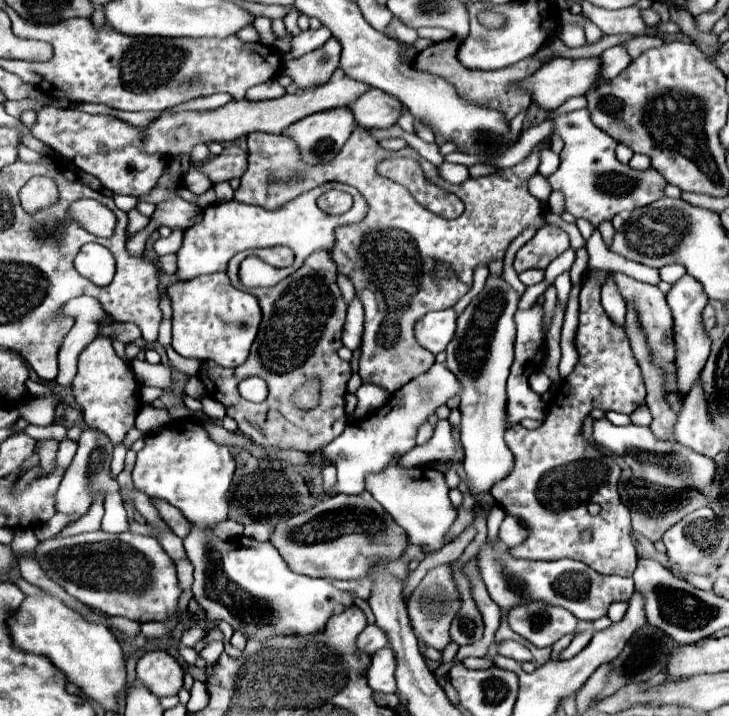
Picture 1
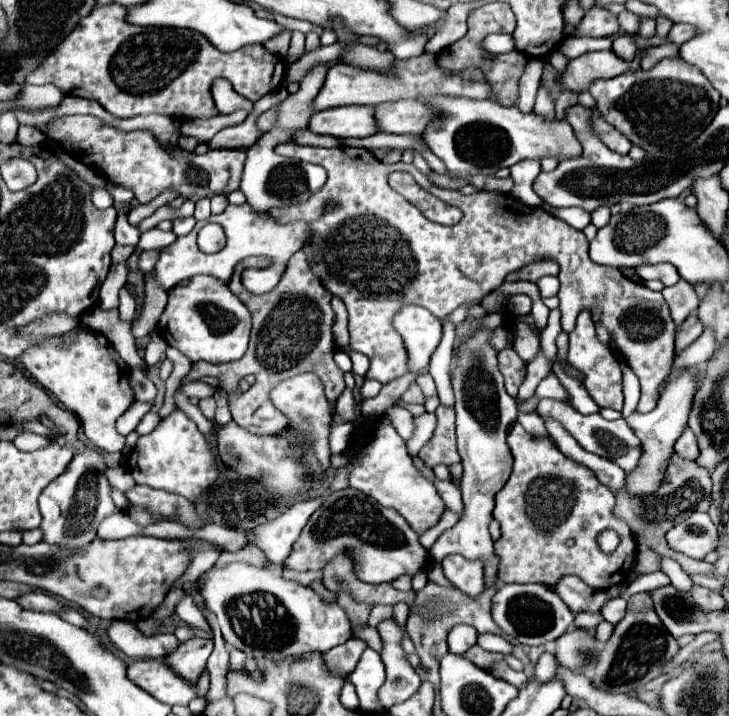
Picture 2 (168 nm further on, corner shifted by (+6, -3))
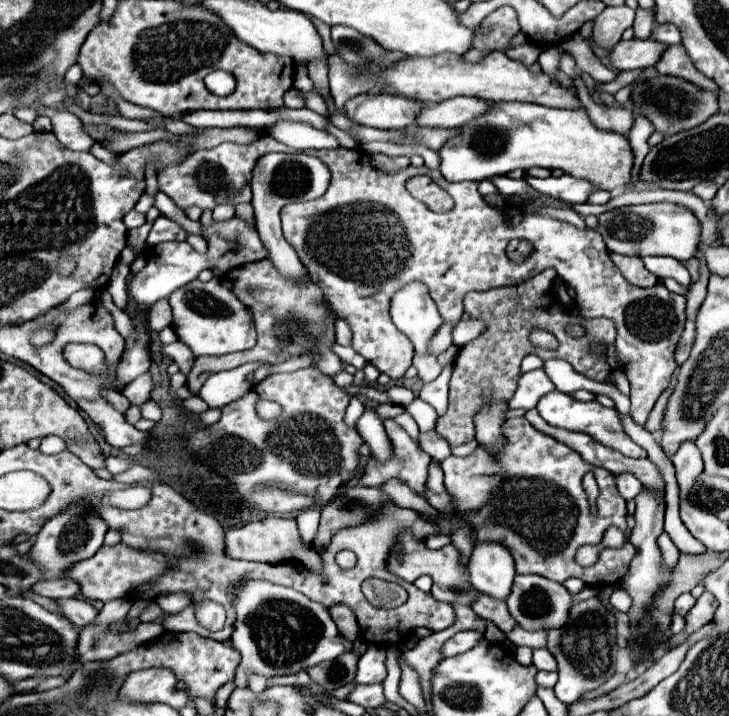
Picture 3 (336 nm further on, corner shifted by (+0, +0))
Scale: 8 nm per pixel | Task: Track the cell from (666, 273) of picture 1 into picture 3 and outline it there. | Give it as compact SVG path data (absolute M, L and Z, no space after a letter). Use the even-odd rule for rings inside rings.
M658 256L658 258L644 258L642 262L658 278L674 278L682 286L690 284L690 274L684 268L684 264L668 258L668 256L666 258L662 258L662 256Z

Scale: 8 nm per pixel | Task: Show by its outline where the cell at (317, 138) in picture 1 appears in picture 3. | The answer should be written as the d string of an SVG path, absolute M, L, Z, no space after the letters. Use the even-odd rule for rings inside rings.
M366 92L346 102L344 114L356 124L390 130L412 126L412 116L416 116L416 108L420 108L420 102L414 102L410 98L402 98L390 92Z

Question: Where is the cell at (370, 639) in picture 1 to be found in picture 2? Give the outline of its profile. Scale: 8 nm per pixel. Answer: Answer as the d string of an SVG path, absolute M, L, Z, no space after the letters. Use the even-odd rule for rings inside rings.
M350 639L334 649L330 649L328 653L324 653L324 663L326 667L332 671L332 675L336 677L348 677L356 663L360 661L362 651L366 649L366 643L362 639Z

